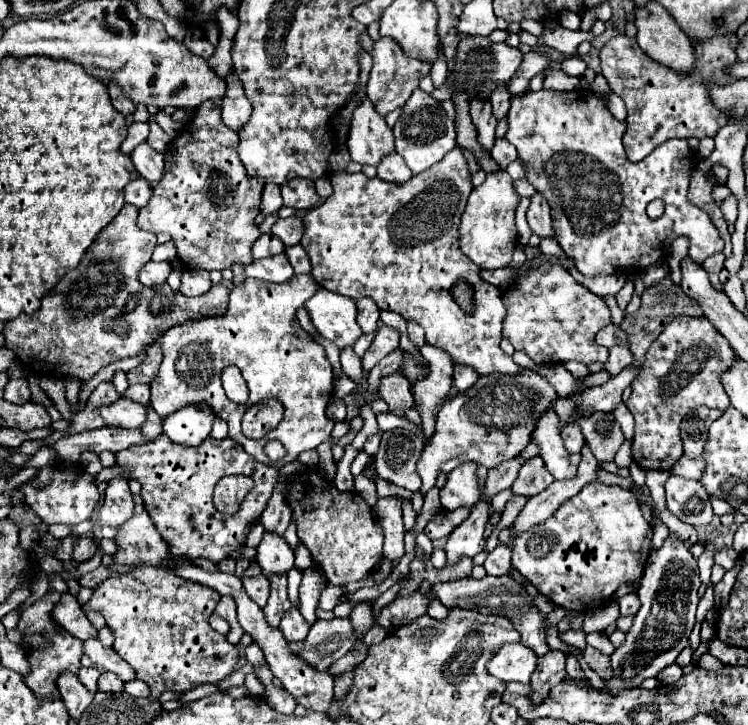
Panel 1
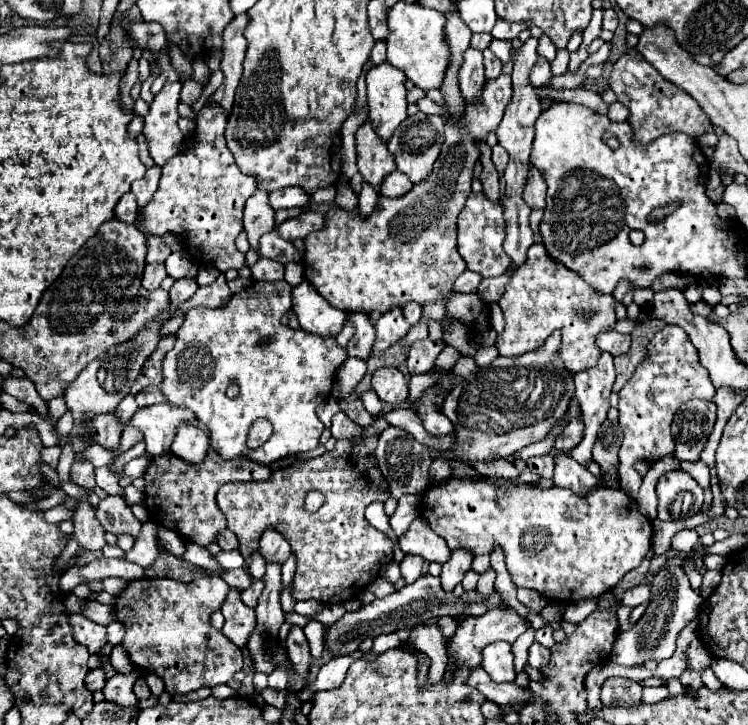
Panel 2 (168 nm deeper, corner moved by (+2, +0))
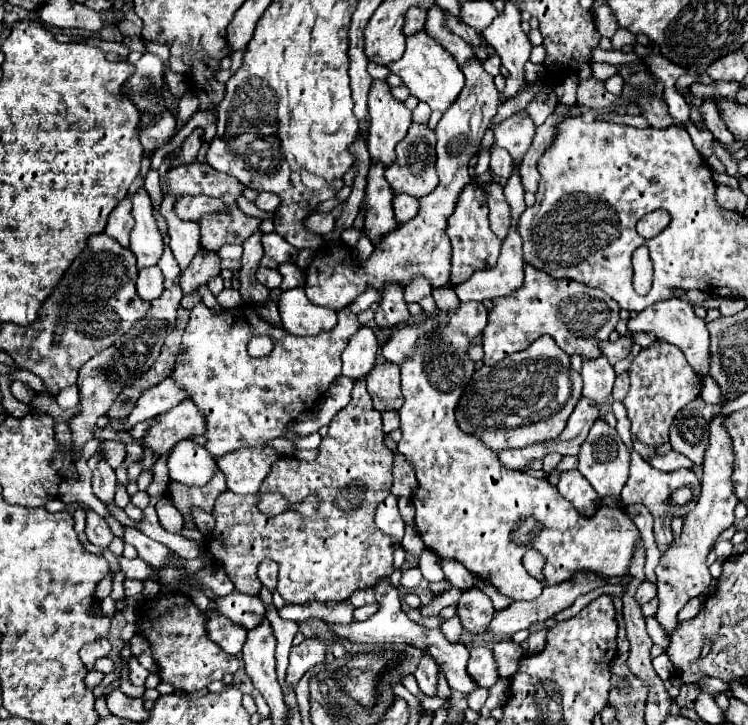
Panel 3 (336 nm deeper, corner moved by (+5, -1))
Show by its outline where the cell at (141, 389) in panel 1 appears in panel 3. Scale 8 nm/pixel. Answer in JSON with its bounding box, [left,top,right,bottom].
[126,377,186,431]

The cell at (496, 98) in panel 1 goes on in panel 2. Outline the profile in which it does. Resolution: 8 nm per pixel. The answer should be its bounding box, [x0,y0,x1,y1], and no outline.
[483,50,501,78]

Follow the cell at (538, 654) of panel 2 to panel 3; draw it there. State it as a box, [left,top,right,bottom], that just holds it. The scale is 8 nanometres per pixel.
[520,631,546,655]

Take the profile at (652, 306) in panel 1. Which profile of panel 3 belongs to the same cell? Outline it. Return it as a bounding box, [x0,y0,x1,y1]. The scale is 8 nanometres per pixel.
[612,371,630,401]

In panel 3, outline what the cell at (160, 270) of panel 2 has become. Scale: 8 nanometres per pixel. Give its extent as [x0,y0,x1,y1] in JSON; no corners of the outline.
[136,267,164,301]

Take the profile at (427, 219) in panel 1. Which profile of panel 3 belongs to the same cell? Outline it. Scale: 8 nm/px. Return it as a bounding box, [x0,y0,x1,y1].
[304,61,502,311]

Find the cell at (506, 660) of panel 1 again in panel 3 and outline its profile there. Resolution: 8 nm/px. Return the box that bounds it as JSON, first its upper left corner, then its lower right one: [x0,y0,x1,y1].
[468,647,498,689]

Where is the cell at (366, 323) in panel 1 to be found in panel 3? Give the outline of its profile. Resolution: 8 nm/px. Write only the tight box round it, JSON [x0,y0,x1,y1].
[342,327,376,379]

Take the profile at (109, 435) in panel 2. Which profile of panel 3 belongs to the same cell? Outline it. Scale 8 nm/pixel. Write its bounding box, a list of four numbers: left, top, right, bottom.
[92,451,116,503]

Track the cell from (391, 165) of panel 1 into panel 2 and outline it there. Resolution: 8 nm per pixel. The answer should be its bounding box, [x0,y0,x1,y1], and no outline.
[381,170,413,198]

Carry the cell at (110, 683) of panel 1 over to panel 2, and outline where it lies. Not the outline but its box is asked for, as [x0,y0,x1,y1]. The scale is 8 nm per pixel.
[103,670,141,706]

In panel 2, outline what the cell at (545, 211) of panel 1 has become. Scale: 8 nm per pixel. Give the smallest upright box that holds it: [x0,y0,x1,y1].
[523,166,545,208]

